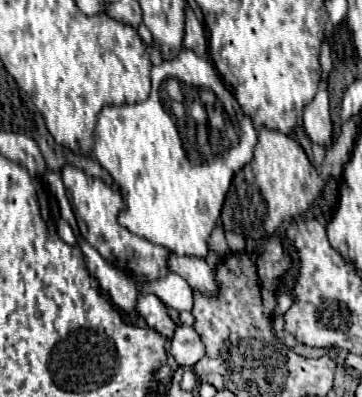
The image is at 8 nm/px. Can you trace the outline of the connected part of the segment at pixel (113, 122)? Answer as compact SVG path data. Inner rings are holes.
M181 50L177 58L165 60L159 66L151 68L151 94L145 102L105 106L101 110L95 126L93 152L99 164L113 176L113 180L119 184L123 192L127 208L125 212L119 214L119 222L129 232L153 244L161 244L179 256L197 256L197 258L207 256L209 252L207 236L217 225L233 174L241 170L247 162L251 162L253 148L257 144L257 132L253 124L251 122L243 124L243 120L247 120L249 116L237 114L233 108L233 100L233 94L223 86L221 76L215 72L215 66L209 64L209 60L199 58L193 50ZM201 84L203 84L203 110L197 94ZM211 92L219 99L217 102L219 110L215 108L215 98L205 98L205 94Z

